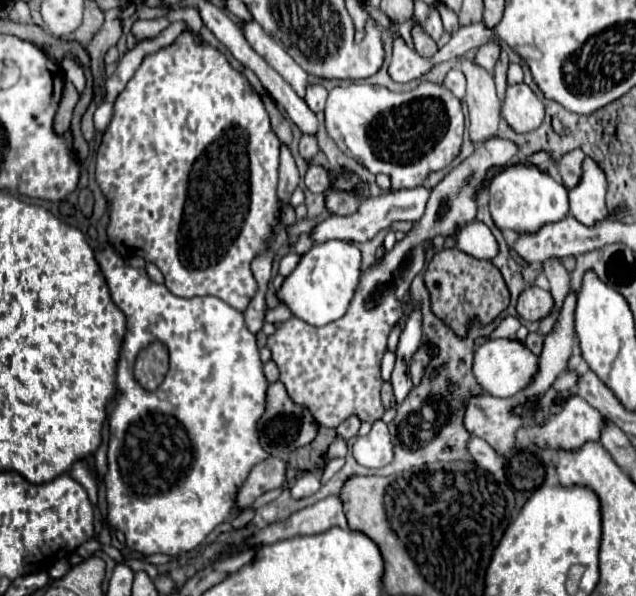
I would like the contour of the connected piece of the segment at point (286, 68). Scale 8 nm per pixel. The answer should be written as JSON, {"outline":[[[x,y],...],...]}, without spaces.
{"outline":[[[256,20],[244,22],[242,34],[254,52],[260,54],[294,88],[294,92],[298,92],[298,96],[304,96],[308,74],[300,68],[300,64],[296,64],[294,58],[272,36],[268,36]]]}

